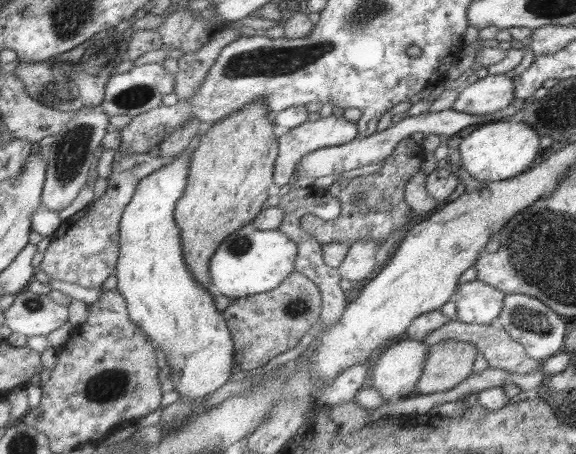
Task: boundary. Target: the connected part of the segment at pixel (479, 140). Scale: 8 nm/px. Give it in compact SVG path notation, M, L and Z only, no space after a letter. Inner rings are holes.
M508 120L479 125L457 145L461 160L460 168L468 172L472 179L481 182L517 177L544 154L539 146L539 138L535 129L525 122L511 123Z

